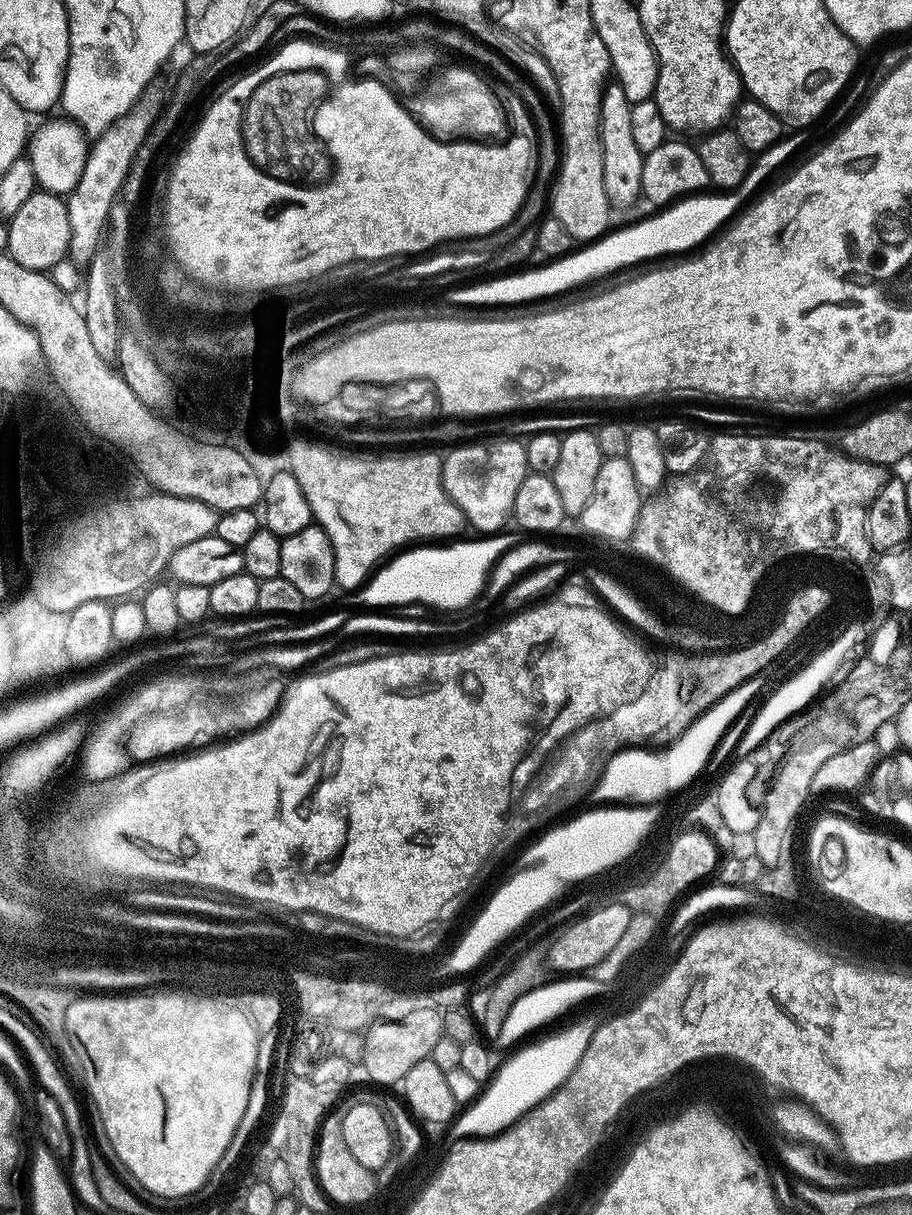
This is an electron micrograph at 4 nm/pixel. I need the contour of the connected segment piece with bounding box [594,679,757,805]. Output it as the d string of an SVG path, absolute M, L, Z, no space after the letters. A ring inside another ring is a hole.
M751 679L730 690L714 706L703 709L700 718L689 727L686 736L663 750L634 748L617 752L604 767L594 789L594 796L600 802L631 802L633 805L648 805L663 801L663 796L684 788L704 768L704 759L710 756L710 750L715 749L718 741L733 727L732 723L744 712L744 707L756 696L755 679ZM709 748L709 750L708 750Z

